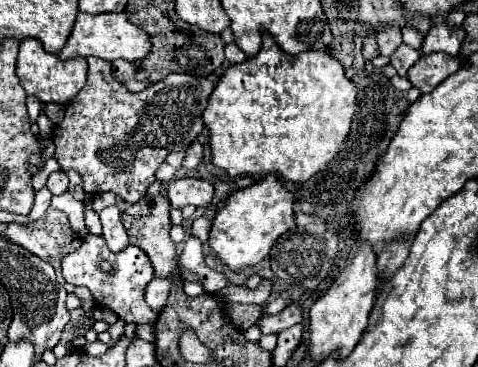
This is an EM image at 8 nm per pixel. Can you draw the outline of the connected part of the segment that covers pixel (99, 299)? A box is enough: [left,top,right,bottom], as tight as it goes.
[61,234,157,324]

